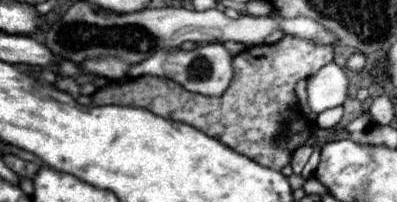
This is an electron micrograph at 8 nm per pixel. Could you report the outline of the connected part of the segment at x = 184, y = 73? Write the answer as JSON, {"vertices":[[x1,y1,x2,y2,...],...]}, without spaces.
{"vertices":[[198,44,192,50,168,48,168,50,160,50,156,54,152,54,148,60,144,60,140,64,130,66,130,70,128,70,130,78,138,78,144,74,174,80,180,86,184,86,188,92,194,92,194,94,222,96,232,80,232,56,222,44]]}

